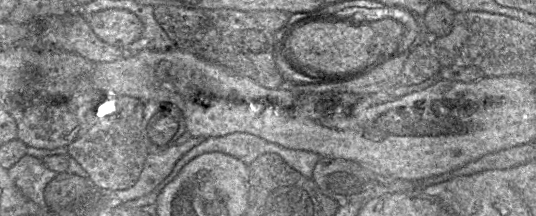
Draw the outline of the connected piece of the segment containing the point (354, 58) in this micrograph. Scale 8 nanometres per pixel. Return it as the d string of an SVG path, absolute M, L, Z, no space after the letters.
M312 22L297 29L289 40L295 60L303 67L328 75L347 73L369 59L369 47L374 38L370 26L356 27L342 22Z

